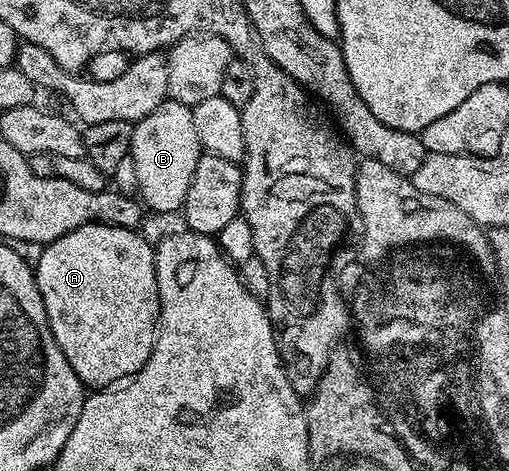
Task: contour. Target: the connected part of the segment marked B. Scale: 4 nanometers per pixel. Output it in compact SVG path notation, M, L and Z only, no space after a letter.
M172 100L159 104L150 115L134 125L129 153L137 186L141 189L140 201L161 214L180 211L185 205L187 188L191 188L191 176L195 176L195 164L199 164L203 153L195 132L192 109Z

